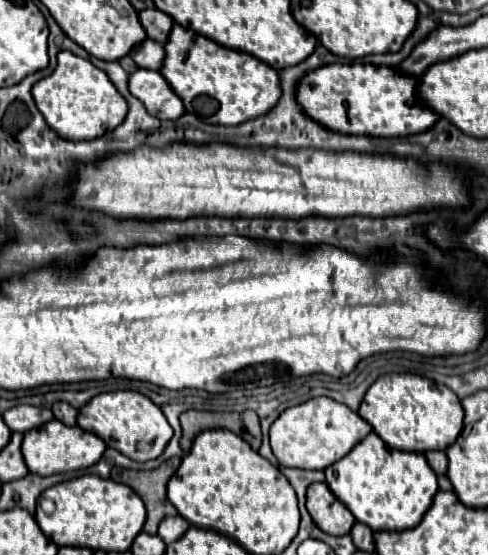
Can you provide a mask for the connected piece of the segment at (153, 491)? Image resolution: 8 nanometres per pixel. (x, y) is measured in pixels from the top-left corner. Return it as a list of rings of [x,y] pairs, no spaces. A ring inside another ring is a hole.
[[[163,462],[155,470],[125,470],[123,482],[131,486],[147,506],[147,520],[143,532],[157,534],[159,522],[167,516],[175,516],[177,508],[167,498],[167,482],[173,476],[175,468]]]

